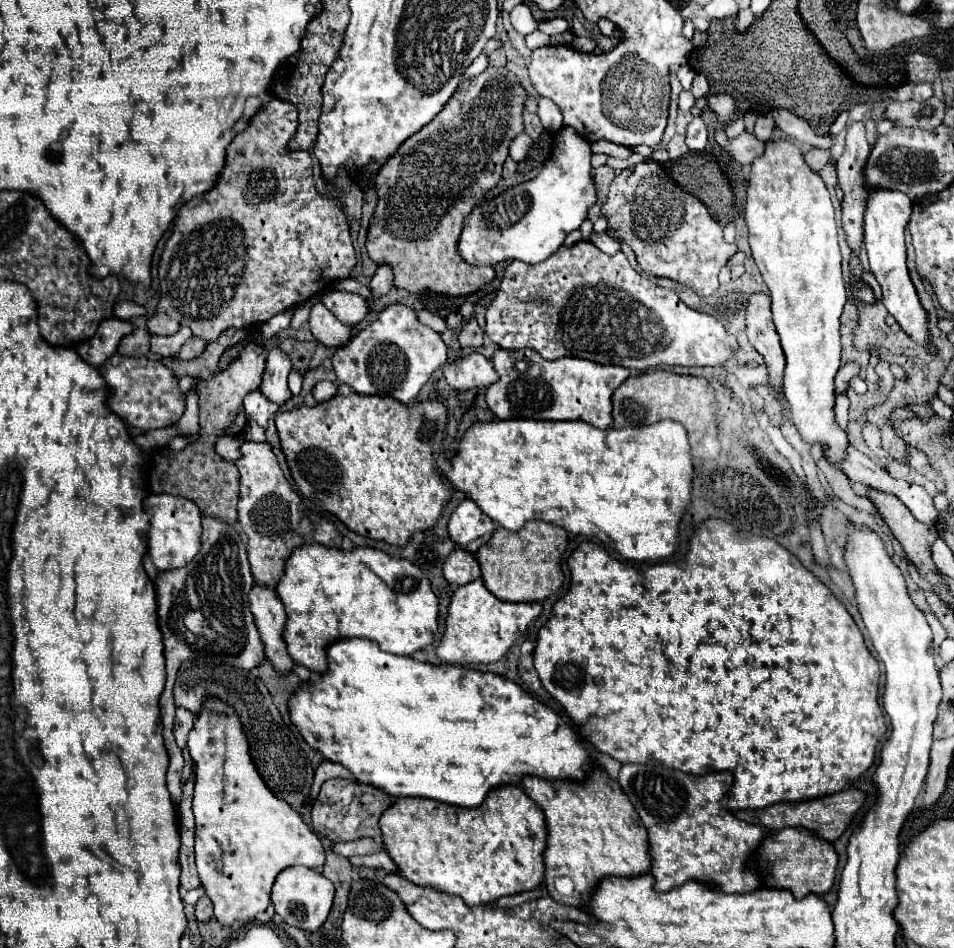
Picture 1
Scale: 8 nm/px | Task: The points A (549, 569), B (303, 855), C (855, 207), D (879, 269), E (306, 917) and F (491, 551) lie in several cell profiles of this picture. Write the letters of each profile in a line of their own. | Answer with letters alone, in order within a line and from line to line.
A F
B
C
D
E

